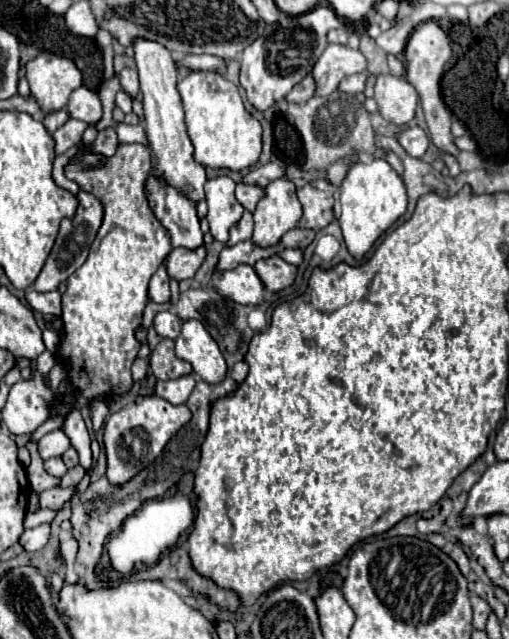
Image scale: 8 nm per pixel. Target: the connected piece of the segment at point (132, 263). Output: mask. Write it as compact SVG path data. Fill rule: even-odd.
M138 143L118 145L116 153L110 157L98 155L84 145L74 157L70 157L64 169L70 181L76 181L80 189L92 193L104 207L104 219L90 247L90 255L68 279L66 293L62 295L64 329L56 351L56 355L72 367L68 377L72 387L78 391L78 405L66 417L64 433L78 451L80 467L90 475L96 471L96 461L90 451L90 435L80 415L80 407L88 407L88 403L96 397L106 397L110 401L114 393L118 397L132 387L134 381L130 365L140 349L134 331L140 327L142 311L148 303L146 287L172 249L166 227L158 223L158 217L148 203L146 179L150 169L150 147Z

